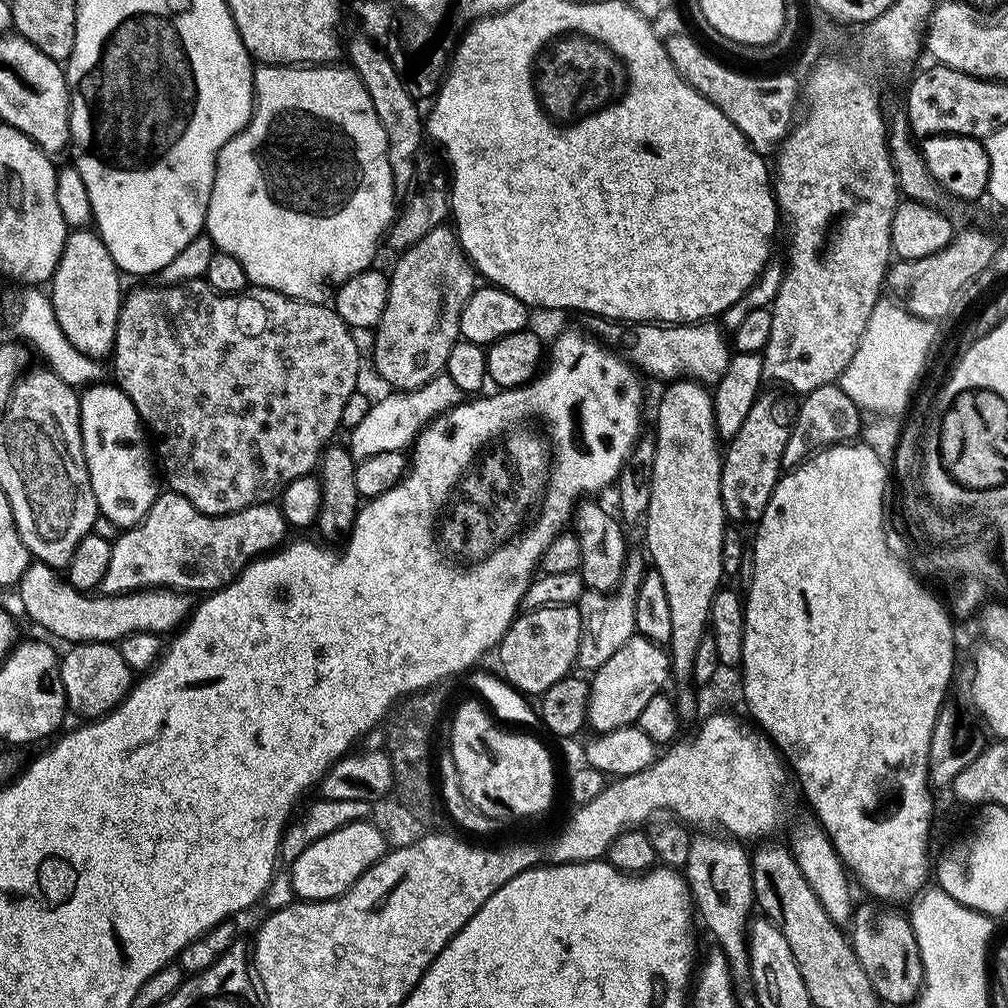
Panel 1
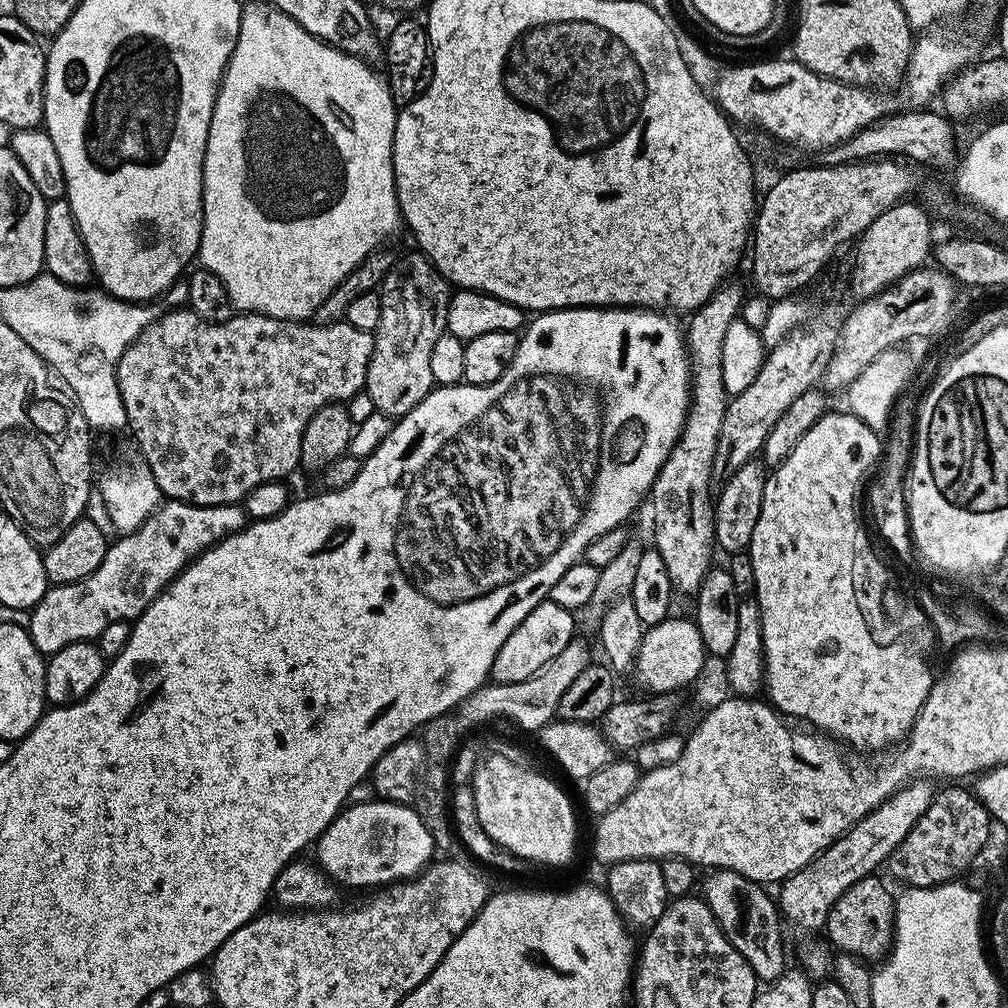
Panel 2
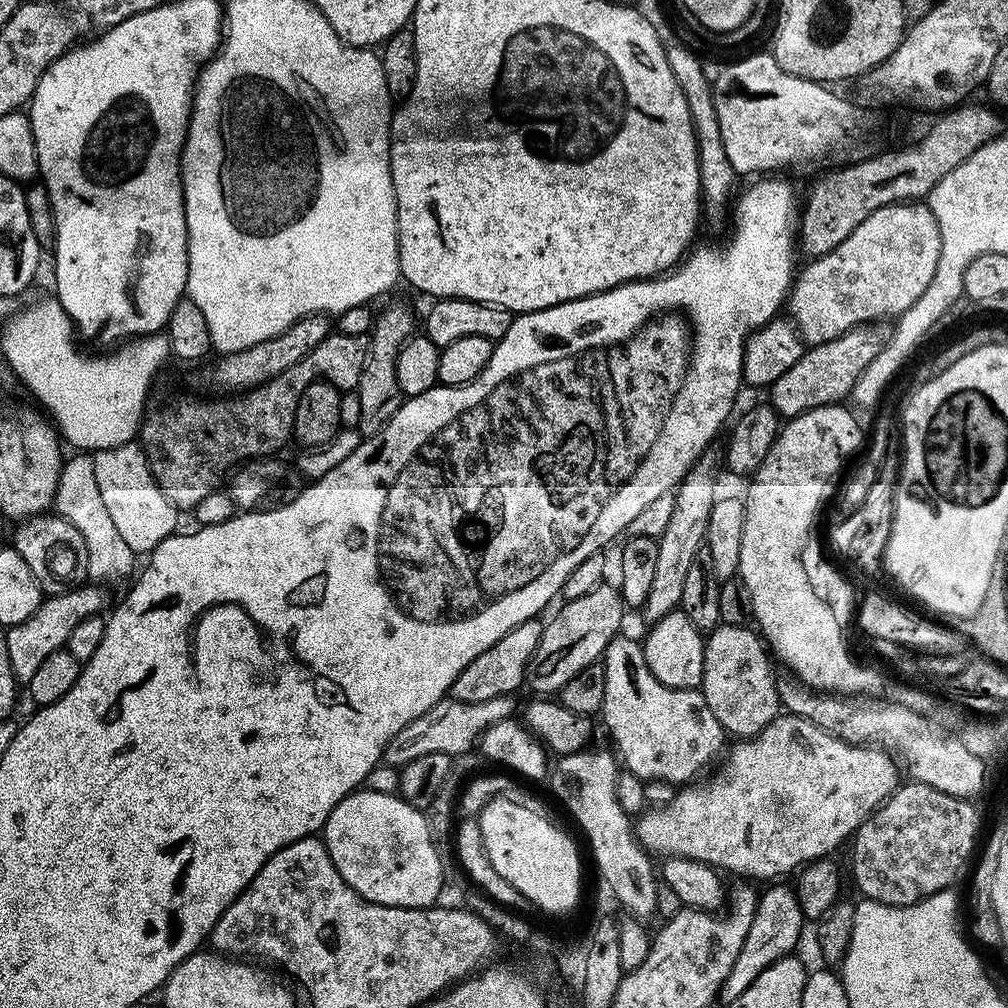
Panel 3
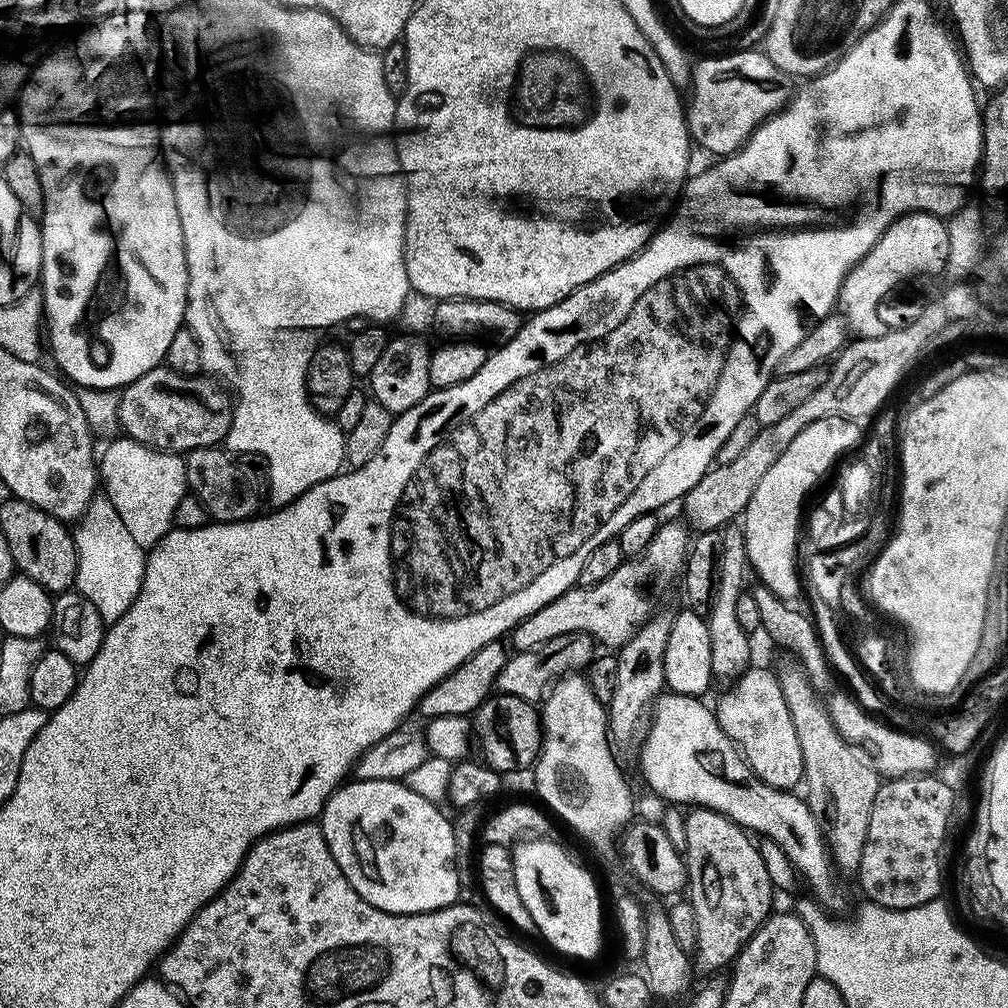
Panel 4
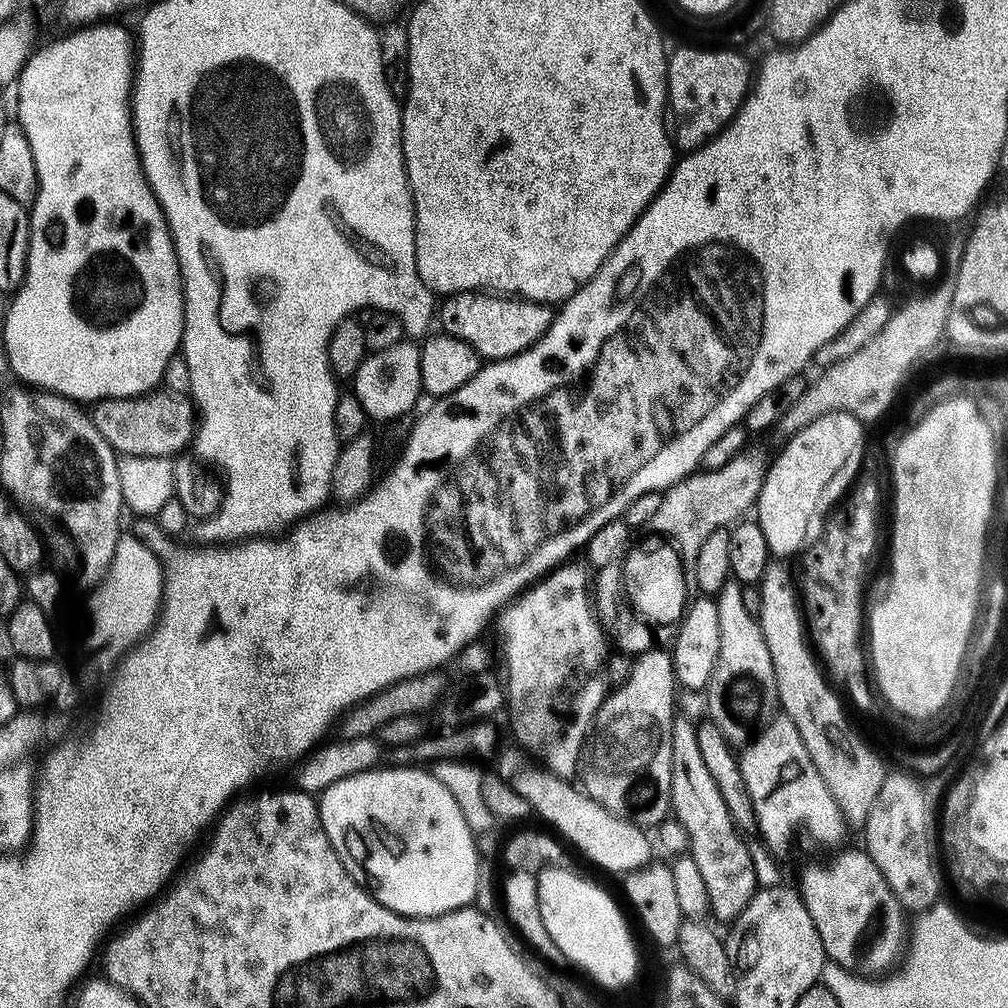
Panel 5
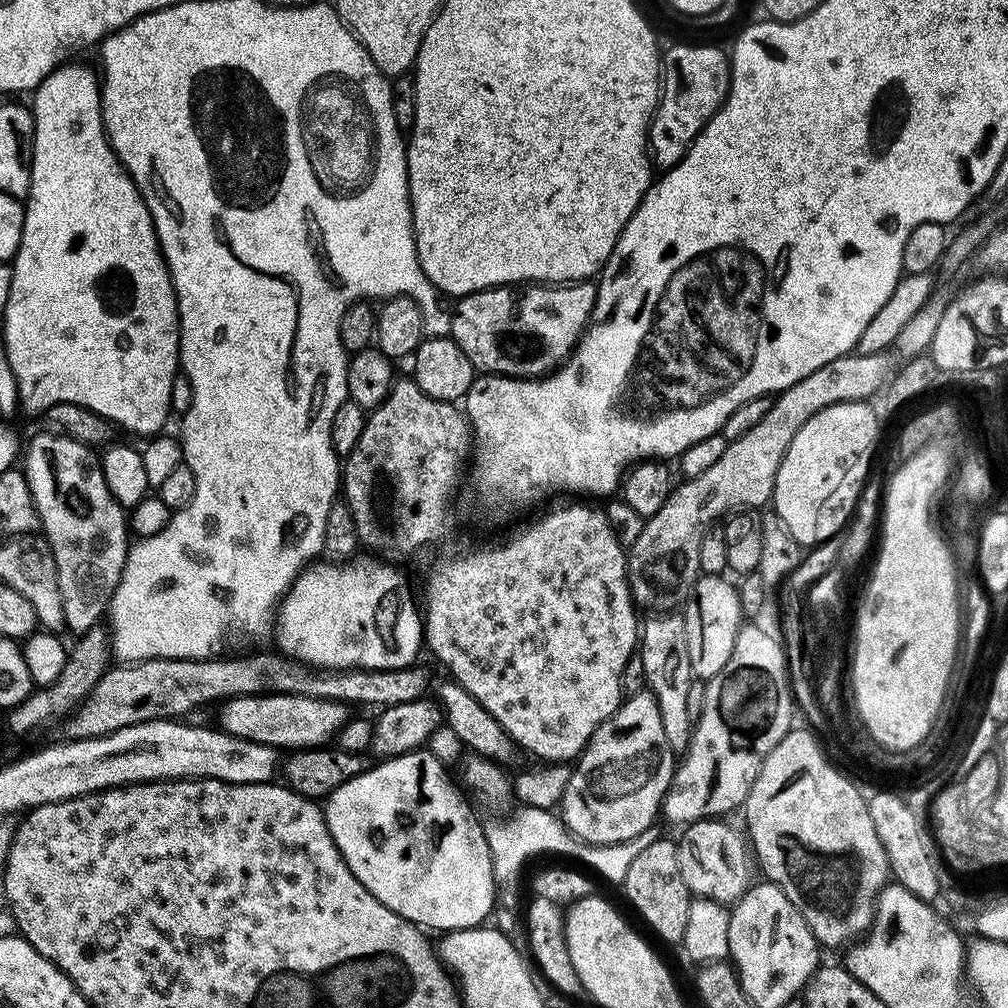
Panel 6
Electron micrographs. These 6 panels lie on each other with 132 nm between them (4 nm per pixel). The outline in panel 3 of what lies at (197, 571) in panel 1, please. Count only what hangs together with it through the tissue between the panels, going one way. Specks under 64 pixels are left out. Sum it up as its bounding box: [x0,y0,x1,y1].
[7,586,104,682]

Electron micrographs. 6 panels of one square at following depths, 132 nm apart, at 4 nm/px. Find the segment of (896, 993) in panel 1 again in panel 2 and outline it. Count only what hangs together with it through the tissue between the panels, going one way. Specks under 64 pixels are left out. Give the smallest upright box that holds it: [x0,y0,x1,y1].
[826,874,894,962]

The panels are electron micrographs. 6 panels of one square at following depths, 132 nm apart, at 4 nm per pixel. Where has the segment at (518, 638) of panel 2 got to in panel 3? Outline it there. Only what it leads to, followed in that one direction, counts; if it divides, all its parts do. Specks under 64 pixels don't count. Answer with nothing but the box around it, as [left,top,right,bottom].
[454,618,546,700]

